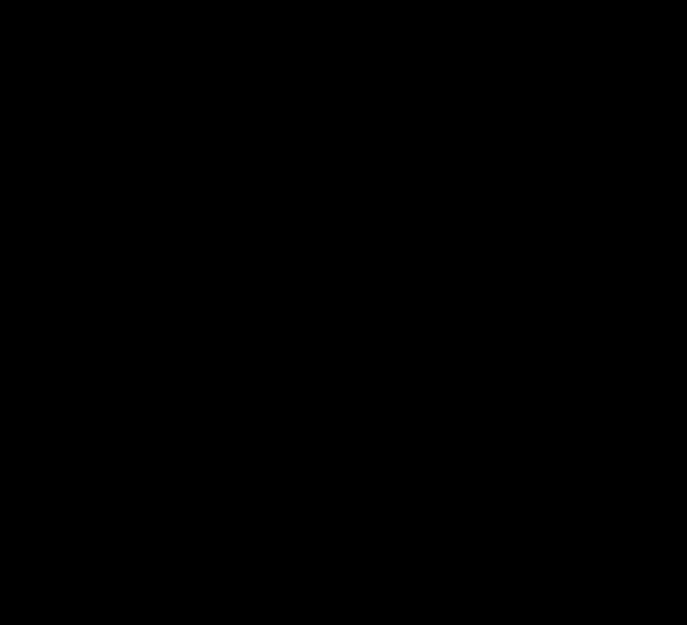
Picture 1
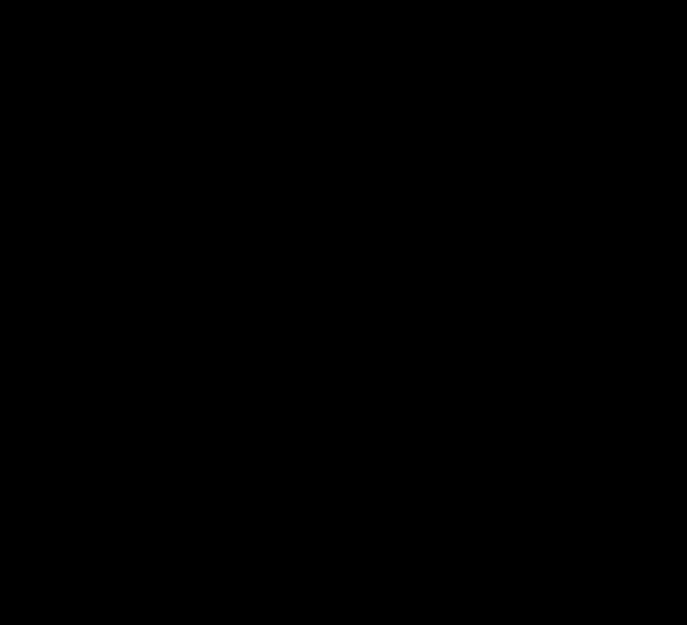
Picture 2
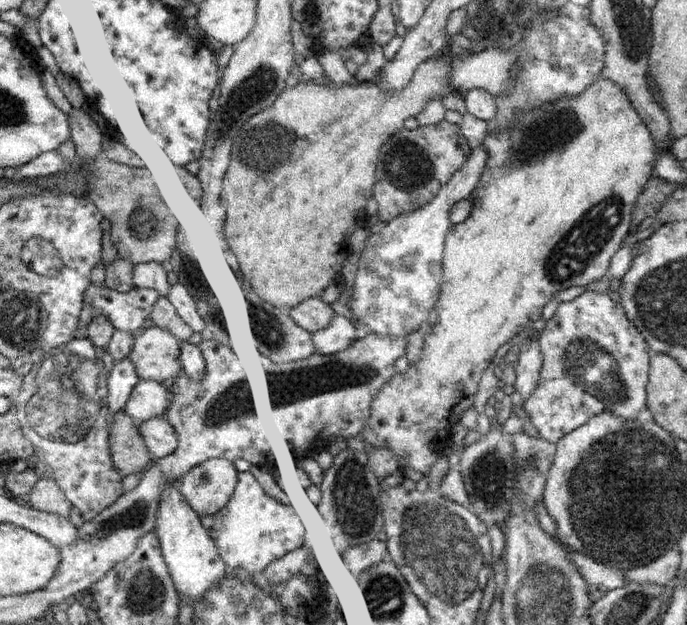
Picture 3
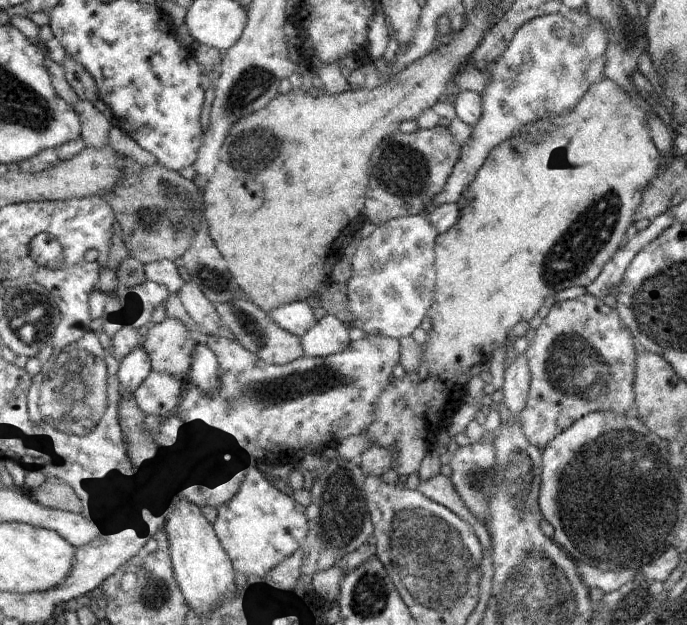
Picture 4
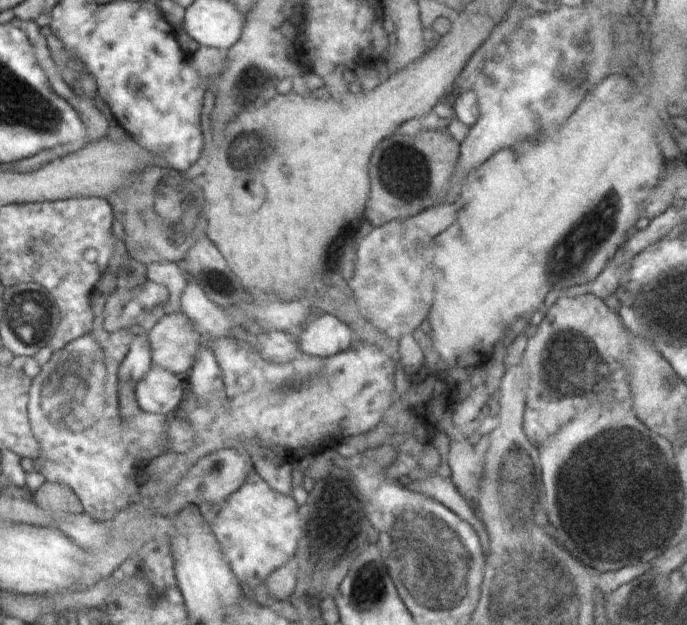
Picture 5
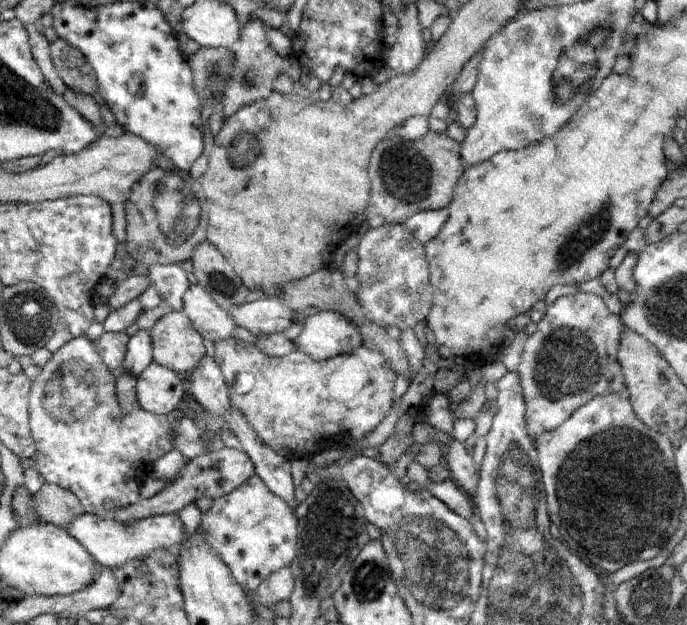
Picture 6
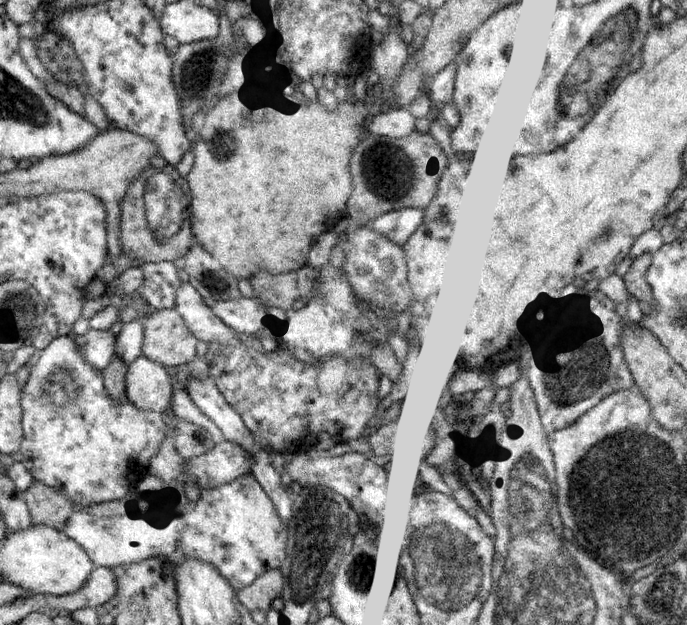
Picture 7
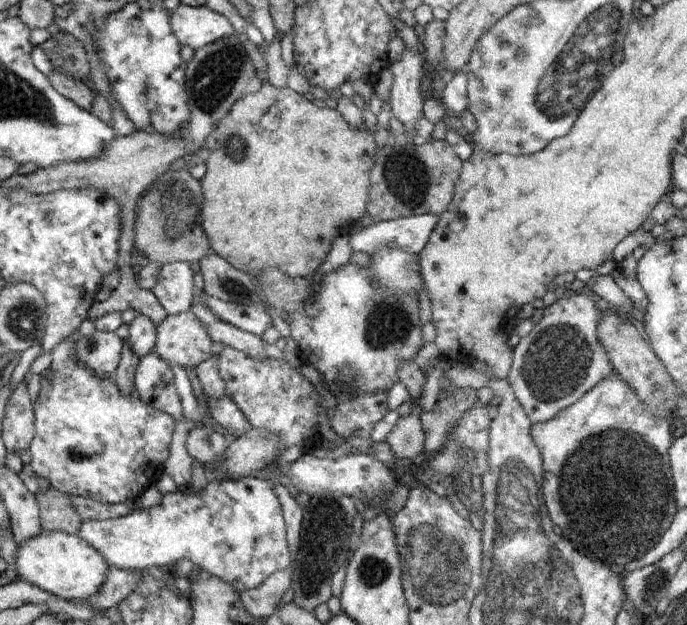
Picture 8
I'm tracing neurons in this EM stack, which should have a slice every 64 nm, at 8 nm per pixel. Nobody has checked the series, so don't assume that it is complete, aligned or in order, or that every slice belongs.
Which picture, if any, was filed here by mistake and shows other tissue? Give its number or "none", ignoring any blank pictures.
none

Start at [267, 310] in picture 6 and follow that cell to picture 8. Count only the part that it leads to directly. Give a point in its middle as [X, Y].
[256, 320]

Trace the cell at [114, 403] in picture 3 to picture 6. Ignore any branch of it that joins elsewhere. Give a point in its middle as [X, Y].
[140, 353]

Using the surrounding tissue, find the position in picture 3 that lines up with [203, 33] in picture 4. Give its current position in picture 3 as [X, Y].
[210, 30]

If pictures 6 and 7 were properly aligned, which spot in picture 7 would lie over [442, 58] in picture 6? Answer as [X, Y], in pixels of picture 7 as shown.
[427, 55]

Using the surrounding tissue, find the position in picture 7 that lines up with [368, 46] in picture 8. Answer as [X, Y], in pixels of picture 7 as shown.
[351, 42]

